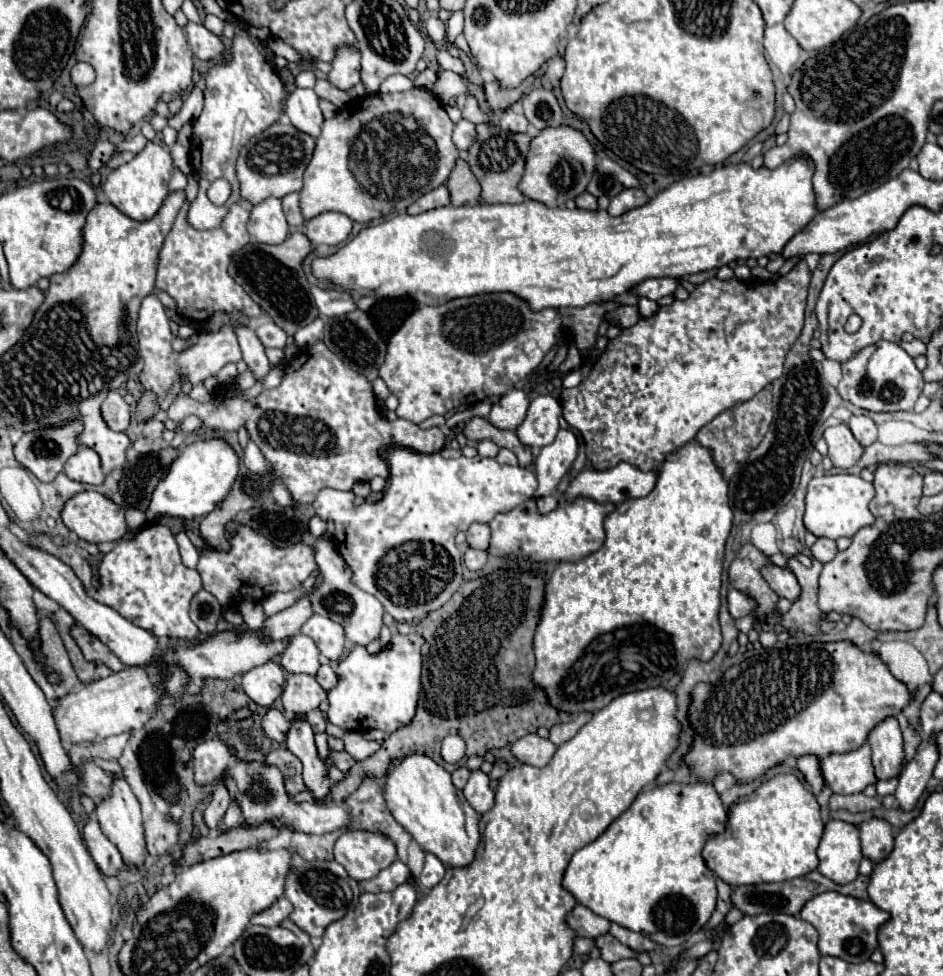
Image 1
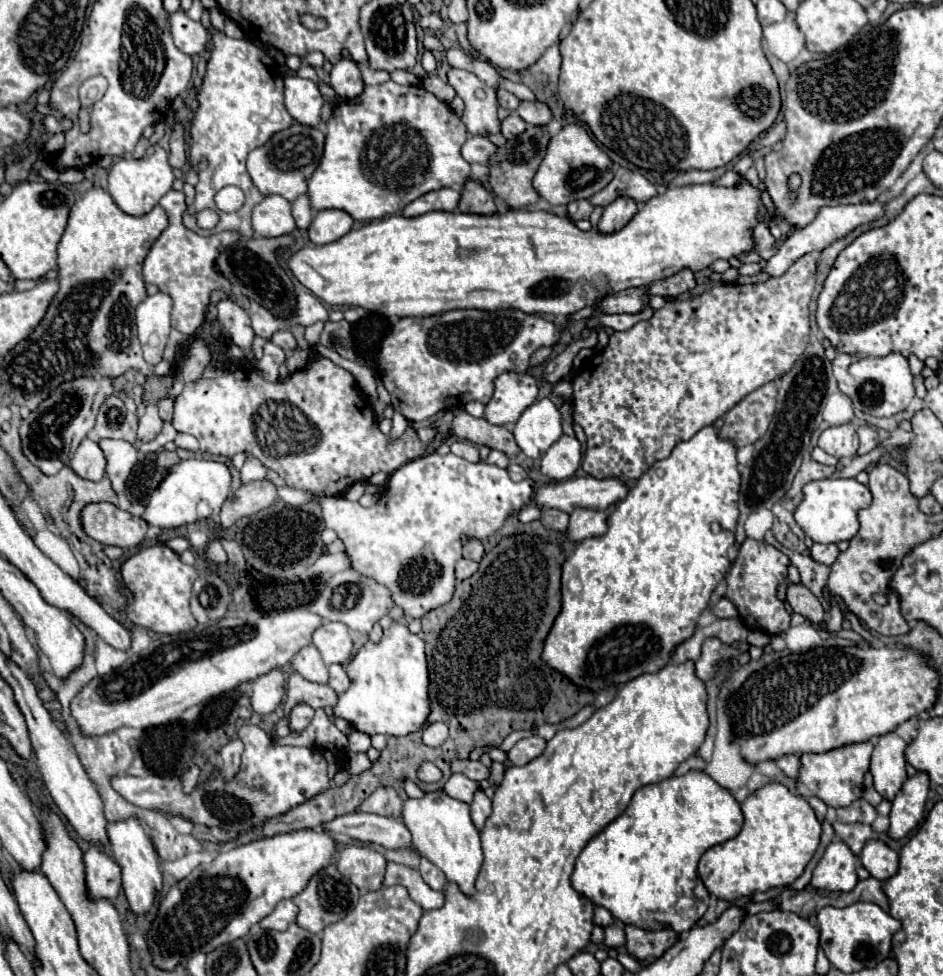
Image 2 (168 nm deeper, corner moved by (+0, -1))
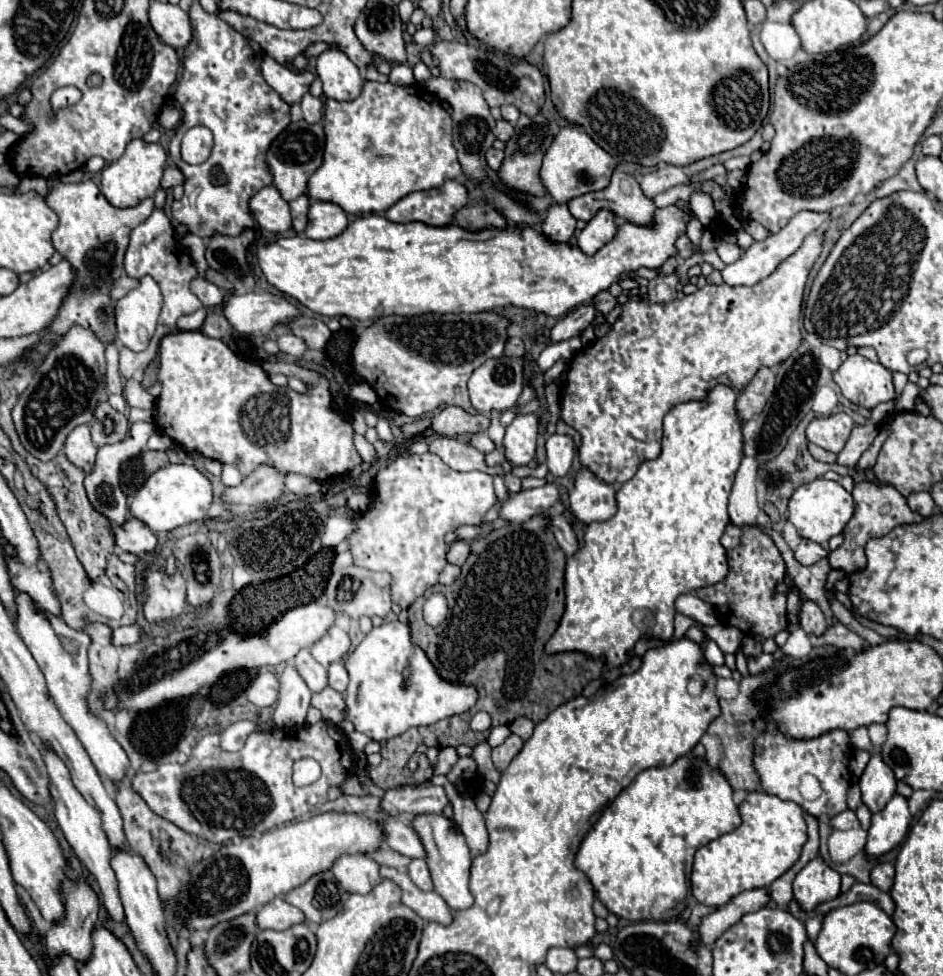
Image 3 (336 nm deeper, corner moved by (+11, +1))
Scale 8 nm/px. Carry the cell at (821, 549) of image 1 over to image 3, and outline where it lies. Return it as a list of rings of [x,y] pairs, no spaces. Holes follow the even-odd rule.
[[[801,540],[799,542],[799,546],[795,548],[795,560],[799,562],[799,564],[803,564],[803,566],[811,566],[811,564],[815,564],[815,562],[819,562],[821,558],[825,558],[827,556],[827,550],[821,546],[821,544],[817,544],[817,542],[811,542],[811,540]]]

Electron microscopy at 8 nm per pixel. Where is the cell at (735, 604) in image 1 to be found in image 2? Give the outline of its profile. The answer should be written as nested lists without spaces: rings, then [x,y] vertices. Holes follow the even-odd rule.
[[[720,598],[718,604],[712,608],[712,612],[718,616],[718,618],[736,618],[738,616],[738,608],[736,604],[732,604],[732,600],[728,598]]]

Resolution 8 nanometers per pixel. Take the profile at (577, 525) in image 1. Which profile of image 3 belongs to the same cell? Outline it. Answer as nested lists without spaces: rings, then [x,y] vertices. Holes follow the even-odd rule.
[[[581,468],[569,492],[569,508],[585,524],[609,520],[617,512],[615,486],[597,478],[589,468]]]

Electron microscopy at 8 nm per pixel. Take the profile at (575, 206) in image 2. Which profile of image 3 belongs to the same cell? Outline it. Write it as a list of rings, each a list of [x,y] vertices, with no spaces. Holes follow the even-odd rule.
[[[553,204],[547,210],[547,216],[541,224],[541,234],[549,238],[551,242],[569,242],[569,238],[575,232],[575,218],[571,216],[569,208],[563,204]]]

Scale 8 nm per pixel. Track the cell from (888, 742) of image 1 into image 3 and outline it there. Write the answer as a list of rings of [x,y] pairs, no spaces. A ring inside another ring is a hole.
[[[873,754],[859,780],[859,786],[863,794],[863,804],[871,810],[871,814],[875,814],[877,810],[885,808],[889,798],[893,798],[897,780],[883,758],[879,754]]]

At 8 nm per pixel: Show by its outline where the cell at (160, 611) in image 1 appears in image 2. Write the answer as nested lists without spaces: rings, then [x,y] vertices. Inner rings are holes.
[[[154,544],[136,550],[120,564],[124,586],[132,598],[126,606],[126,620],[134,626],[154,630],[158,634],[180,634],[196,628],[196,620],[190,612],[192,584],[196,582],[196,568],[180,562],[180,556],[164,544]]]

